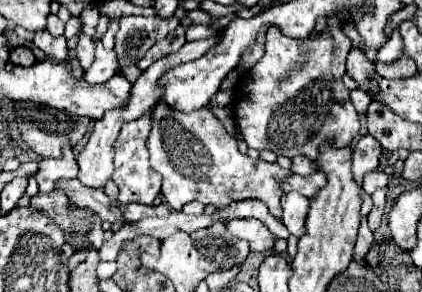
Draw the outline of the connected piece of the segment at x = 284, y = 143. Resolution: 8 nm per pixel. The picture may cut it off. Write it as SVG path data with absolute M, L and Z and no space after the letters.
M329 18L329 26L321 36L303 40L287 38L277 28L267 30L265 56L249 70L235 90L235 122L241 128L249 148L273 150L277 156L307 156L315 160L319 146L331 140L335 148L353 142L361 128L361 118L353 108L349 90L341 78L345 74L345 58L351 50L349 38L341 30L343 22Z

